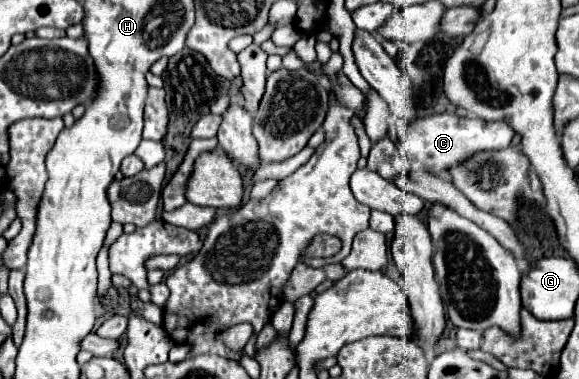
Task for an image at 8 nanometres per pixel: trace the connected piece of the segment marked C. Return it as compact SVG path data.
M443 112L413 120L407 126L405 134L401 134L401 142L395 142L395 146L411 164L419 164L429 174L443 174L449 168L463 164L465 160L469 160L479 152L507 148L511 144L511 138L513 138L513 128L509 128L509 124L487 122L481 118L467 118L467 116Z

